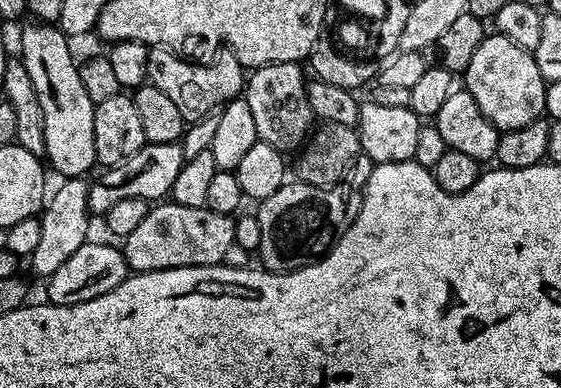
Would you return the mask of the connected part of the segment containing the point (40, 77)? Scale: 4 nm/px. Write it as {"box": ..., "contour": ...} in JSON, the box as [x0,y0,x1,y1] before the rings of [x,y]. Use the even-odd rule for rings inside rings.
{"box":[19,24,97,178],"contour":[[[29,24],[33,25],[27,26],[21,33],[19,56],[27,67],[27,75],[31,75],[35,95],[39,95],[39,103],[43,107],[45,157],[51,169],[53,164],[54,171],[62,173],[62,178],[85,177],[92,174],[97,165],[93,130],[95,103],[83,88],[83,79],[79,79],[78,62],[73,62],[73,53],[69,50],[70,38],[56,24]]]}

